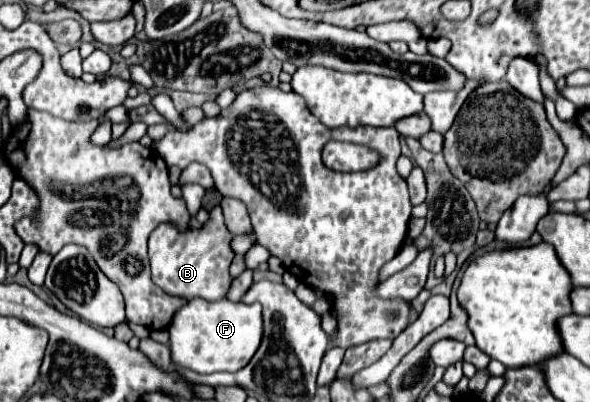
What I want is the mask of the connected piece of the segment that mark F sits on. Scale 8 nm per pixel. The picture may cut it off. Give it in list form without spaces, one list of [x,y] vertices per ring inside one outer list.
[[[193,298],[173,316],[167,330],[171,334],[169,348],[175,366],[189,368],[199,374],[237,372],[247,366],[261,344],[261,306],[231,300],[207,302],[203,298]]]

